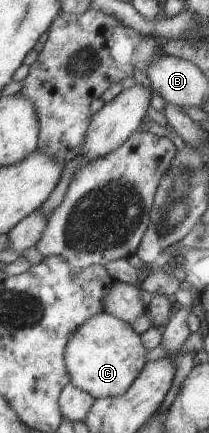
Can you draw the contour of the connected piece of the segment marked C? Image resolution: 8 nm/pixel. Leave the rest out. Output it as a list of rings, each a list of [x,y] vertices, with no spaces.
[[[103,311],[77,327],[65,345],[63,356],[70,383],[96,399],[124,393],[144,367],[146,352],[129,323]]]

